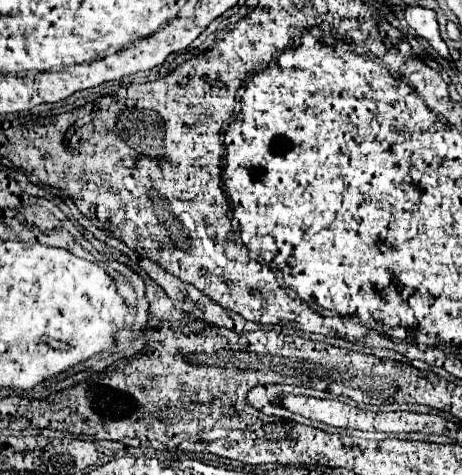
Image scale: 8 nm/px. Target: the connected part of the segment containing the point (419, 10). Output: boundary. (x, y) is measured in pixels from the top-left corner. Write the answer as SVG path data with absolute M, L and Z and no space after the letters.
M407 7L405 9L405 19L407 23L421 35L423 39L441 39L439 37L439 25L435 19L435 13L425 7Z

